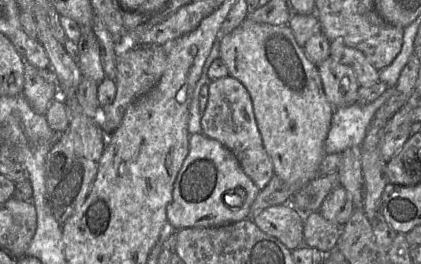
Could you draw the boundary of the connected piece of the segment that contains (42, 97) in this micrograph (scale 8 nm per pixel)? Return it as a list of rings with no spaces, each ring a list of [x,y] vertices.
[[[24,62],[23,95],[32,109],[45,116],[55,98],[59,97],[57,78],[51,69],[40,69]]]

